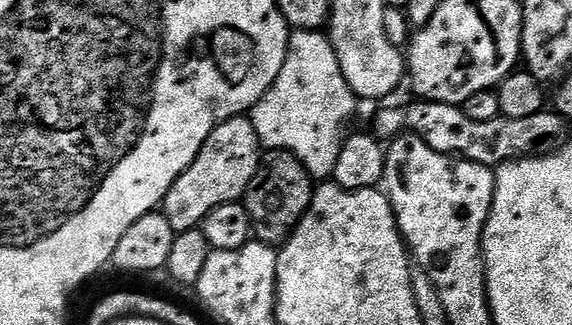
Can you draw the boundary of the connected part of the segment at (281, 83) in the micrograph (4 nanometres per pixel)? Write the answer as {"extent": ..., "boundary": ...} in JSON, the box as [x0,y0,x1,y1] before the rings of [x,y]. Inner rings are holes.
{"extent":[250,29,358,179],"boundary":[[[297,29],[289,36],[286,63],[282,63],[278,79],[266,91],[264,98],[250,111],[250,116],[254,131],[265,150],[281,149],[293,153],[313,179],[328,179],[331,178],[338,163],[340,142],[346,133],[344,124],[351,119],[356,104],[358,98],[342,75],[342,67],[338,63],[338,55],[332,42],[323,32]]]}

